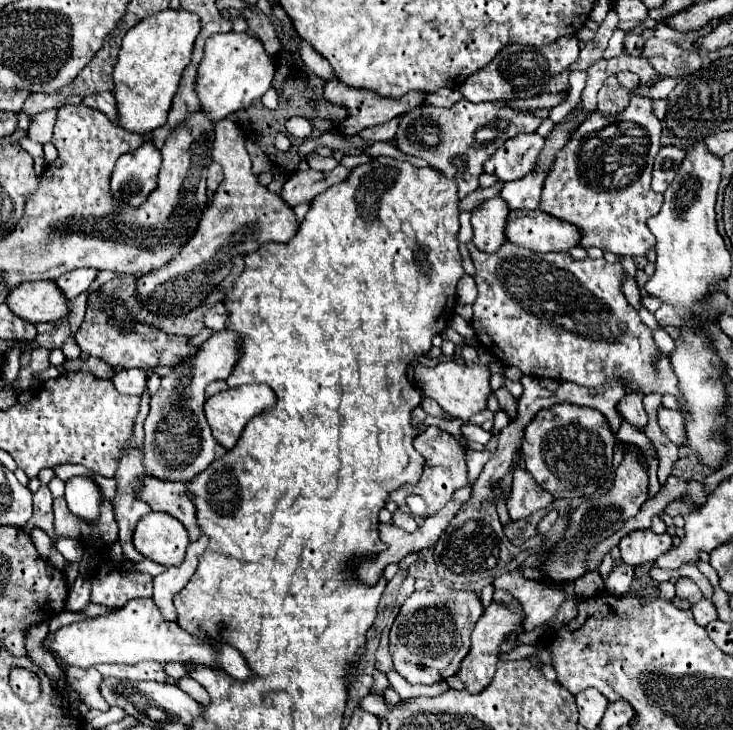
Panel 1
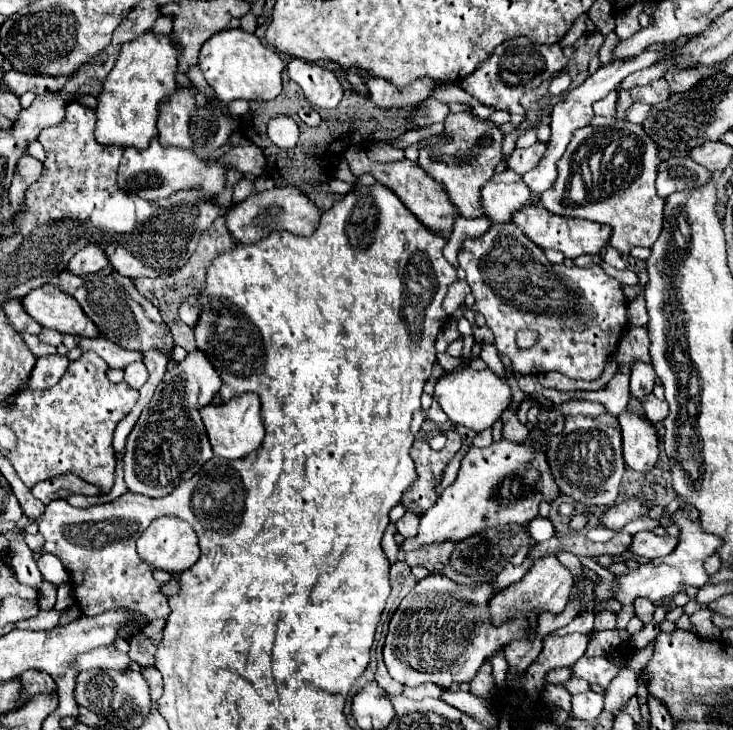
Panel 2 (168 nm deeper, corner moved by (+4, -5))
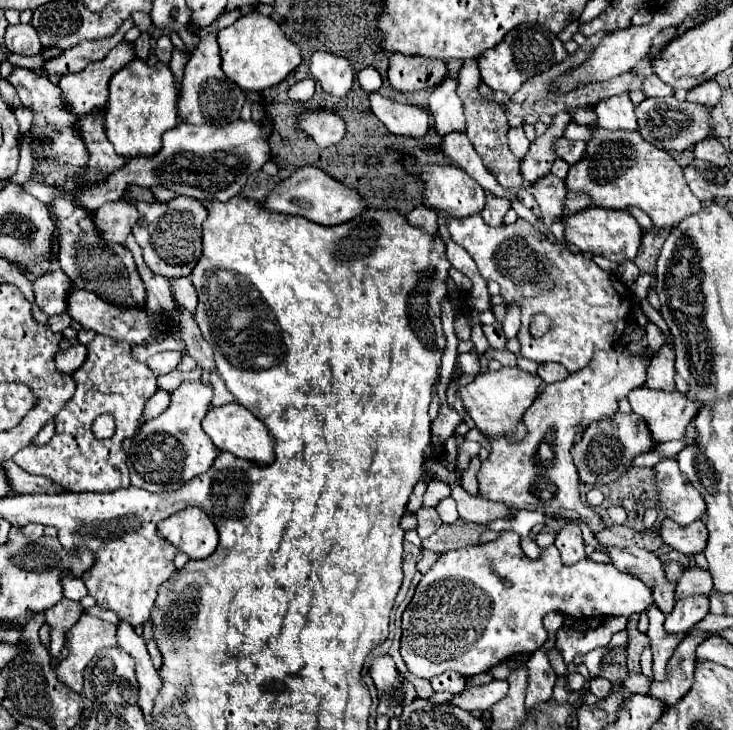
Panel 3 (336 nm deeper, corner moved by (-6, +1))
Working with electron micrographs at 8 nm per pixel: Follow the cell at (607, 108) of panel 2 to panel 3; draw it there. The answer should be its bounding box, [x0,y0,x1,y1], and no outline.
[596,92,636,130]

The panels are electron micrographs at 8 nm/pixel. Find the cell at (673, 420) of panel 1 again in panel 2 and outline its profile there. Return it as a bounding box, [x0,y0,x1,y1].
[642,394,668,424]

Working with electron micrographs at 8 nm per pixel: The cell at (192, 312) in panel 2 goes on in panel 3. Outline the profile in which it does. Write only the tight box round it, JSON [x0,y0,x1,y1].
[170,278,196,312]

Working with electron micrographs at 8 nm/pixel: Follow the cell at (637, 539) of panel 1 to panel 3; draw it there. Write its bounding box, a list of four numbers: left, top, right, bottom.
[660,520,708,556]

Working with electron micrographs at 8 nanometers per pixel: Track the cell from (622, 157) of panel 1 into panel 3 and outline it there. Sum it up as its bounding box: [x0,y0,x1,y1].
[566,128,702,226]

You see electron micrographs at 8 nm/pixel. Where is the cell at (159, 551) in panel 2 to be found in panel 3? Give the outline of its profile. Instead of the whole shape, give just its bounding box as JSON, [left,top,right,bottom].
[158,508,218,558]

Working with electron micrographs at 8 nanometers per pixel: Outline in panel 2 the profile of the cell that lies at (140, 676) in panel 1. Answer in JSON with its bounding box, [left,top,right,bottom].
[78,648,130,672]

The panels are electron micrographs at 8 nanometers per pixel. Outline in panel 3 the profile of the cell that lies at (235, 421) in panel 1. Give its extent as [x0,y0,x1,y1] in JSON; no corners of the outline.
[202,402,274,466]

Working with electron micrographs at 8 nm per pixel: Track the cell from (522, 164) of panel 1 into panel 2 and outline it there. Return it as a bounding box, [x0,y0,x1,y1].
[506,142,546,176]

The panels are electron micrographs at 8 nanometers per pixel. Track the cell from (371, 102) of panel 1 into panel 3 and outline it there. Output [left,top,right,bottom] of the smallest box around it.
[388,52,446,92]

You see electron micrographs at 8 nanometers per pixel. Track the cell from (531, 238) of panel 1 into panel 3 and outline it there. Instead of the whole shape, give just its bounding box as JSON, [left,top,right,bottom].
[564,206,644,264]

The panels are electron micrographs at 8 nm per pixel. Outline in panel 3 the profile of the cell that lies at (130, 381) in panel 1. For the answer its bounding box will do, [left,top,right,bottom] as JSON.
[146,352,184,376]

